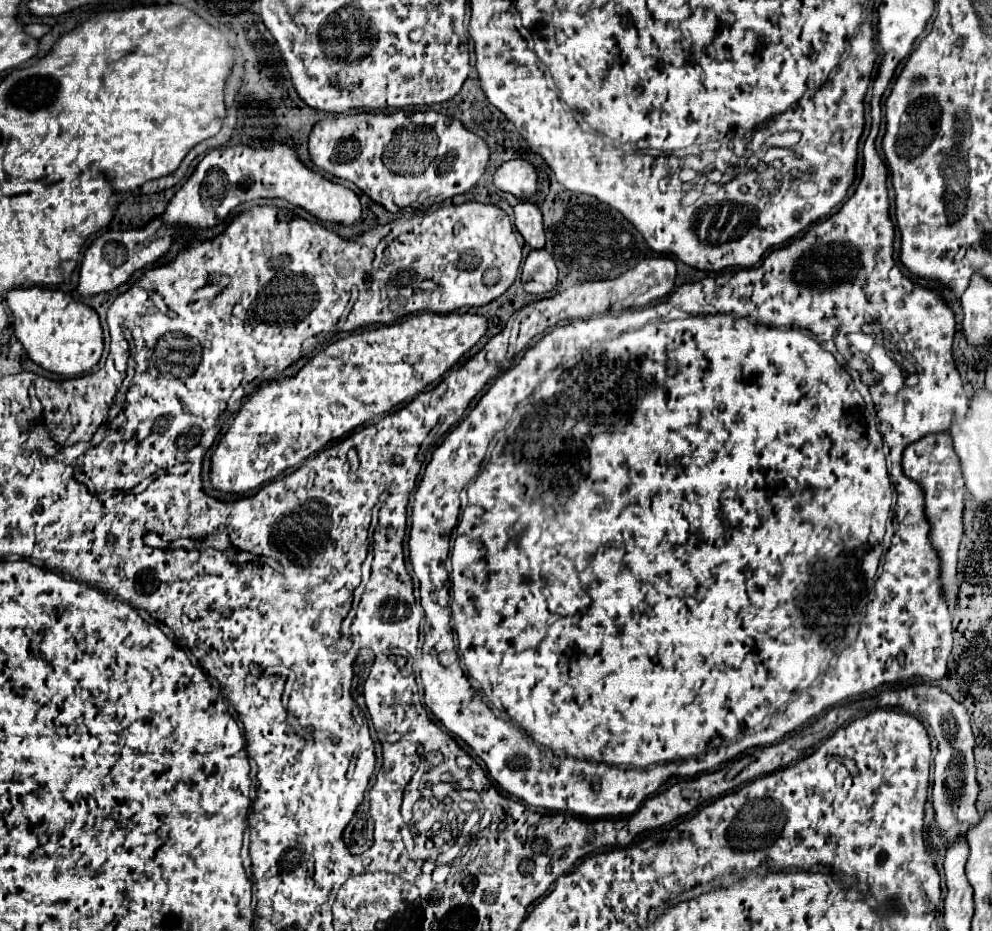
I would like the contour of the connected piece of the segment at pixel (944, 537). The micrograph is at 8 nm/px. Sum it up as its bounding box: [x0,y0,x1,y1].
[902,435,964,609]

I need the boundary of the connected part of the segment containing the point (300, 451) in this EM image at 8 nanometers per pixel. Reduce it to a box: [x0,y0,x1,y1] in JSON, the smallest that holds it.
[212,313,488,493]

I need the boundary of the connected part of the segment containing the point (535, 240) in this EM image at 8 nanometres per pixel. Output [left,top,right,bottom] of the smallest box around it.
[514,201,544,249]

